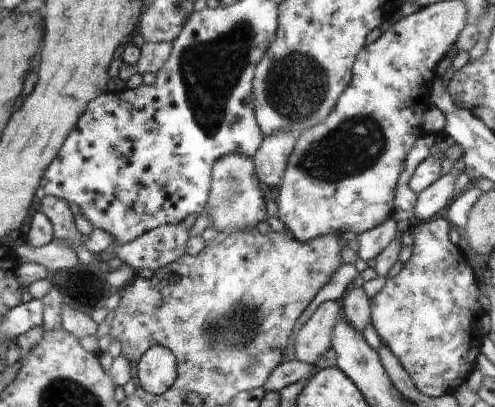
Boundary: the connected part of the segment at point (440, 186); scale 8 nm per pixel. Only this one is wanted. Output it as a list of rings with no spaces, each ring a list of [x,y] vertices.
[[[449,173],[438,178],[426,190],[417,194],[417,200],[413,209],[416,223],[430,221],[443,215],[447,206],[454,199],[452,192],[455,181],[456,177]]]

